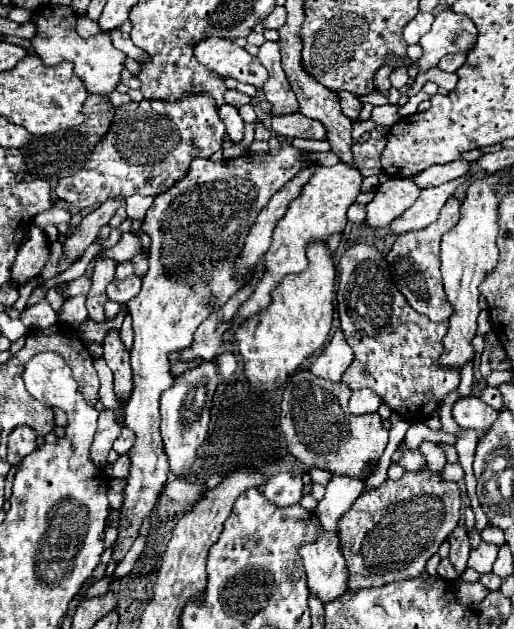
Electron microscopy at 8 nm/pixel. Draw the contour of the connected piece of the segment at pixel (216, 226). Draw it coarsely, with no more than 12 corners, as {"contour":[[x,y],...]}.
{"contour":[[193,159],[155,197],[133,317],[135,433],[113,561],[167,481],[169,353],[243,287],[249,227],[315,161]]}

